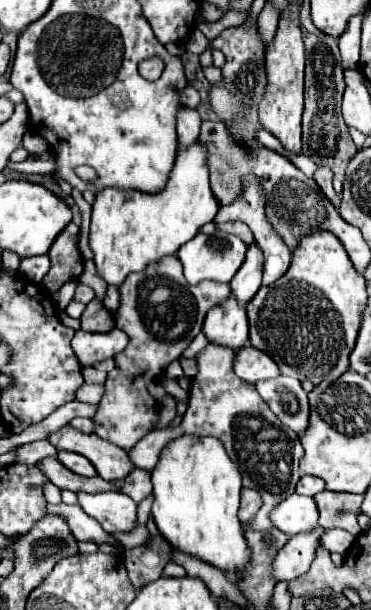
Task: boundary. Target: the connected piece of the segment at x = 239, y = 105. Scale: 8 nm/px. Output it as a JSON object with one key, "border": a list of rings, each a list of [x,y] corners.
{"border":[[[247,22],[237,26],[237,28],[227,28],[221,32],[219,38],[209,40],[199,29],[194,29],[188,40],[186,49],[188,52],[200,55],[205,48],[211,50],[221,50],[227,58],[227,64],[223,66],[223,78],[225,78],[225,88],[211,88],[209,98],[211,98],[211,106],[217,112],[217,116],[229,126],[231,134],[245,142],[251,144],[253,138],[253,130],[259,128],[259,122],[255,118],[255,106],[259,104],[259,98],[263,96],[265,90],[265,66],[263,66],[263,56],[265,56],[265,48],[257,36],[257,26],[253,26],[251,30],[247,30]]]}

